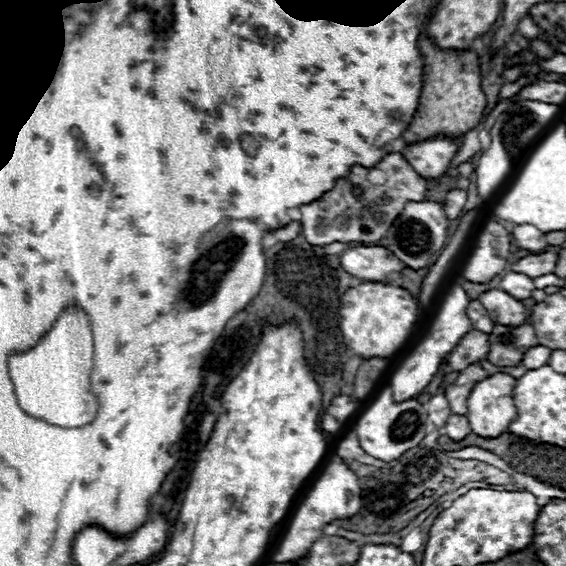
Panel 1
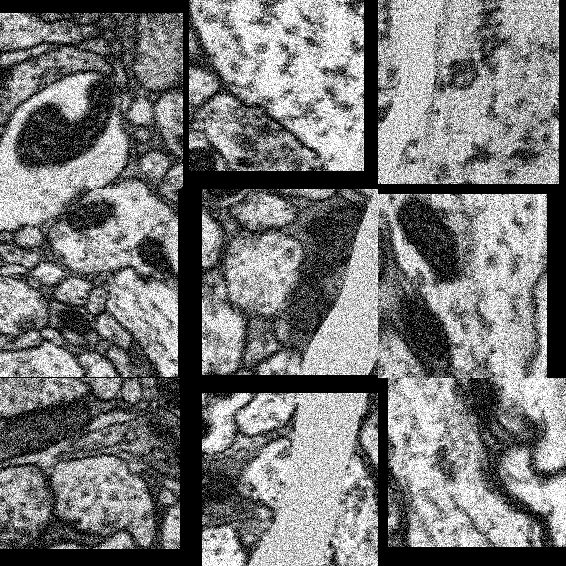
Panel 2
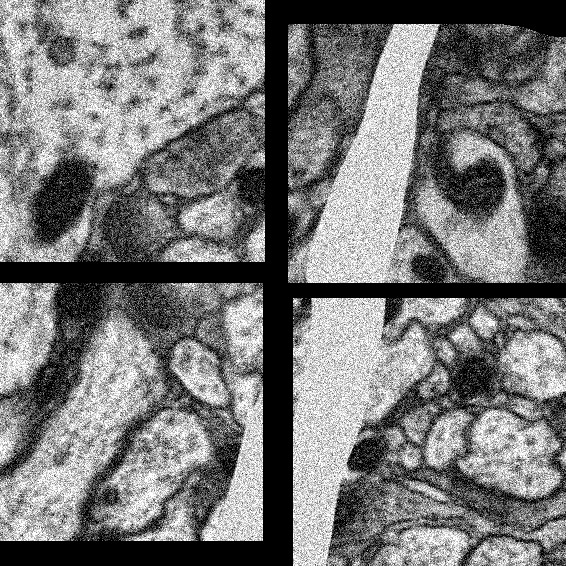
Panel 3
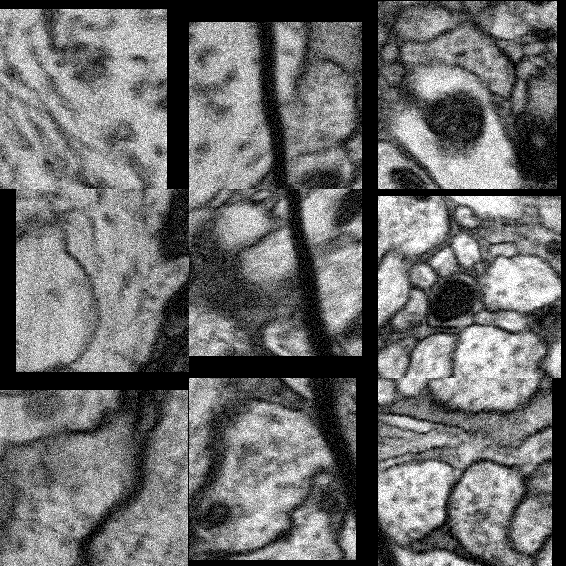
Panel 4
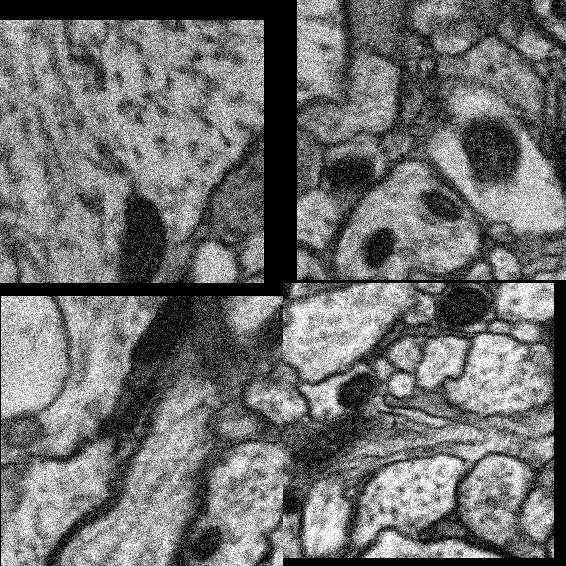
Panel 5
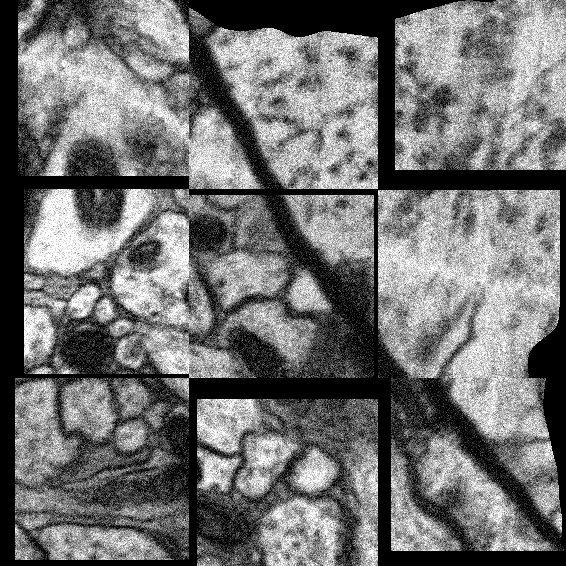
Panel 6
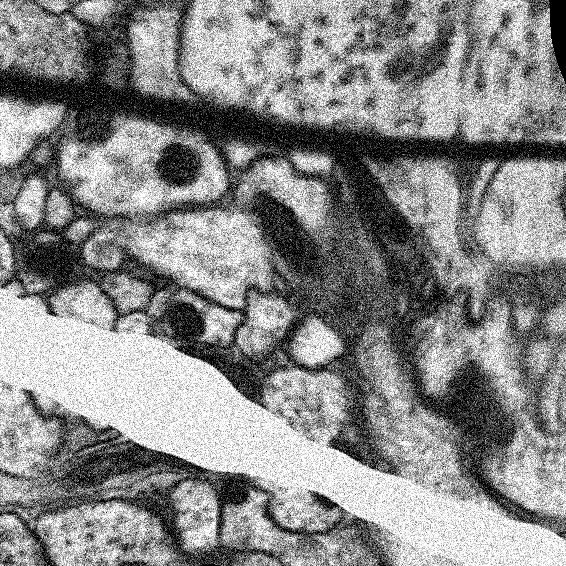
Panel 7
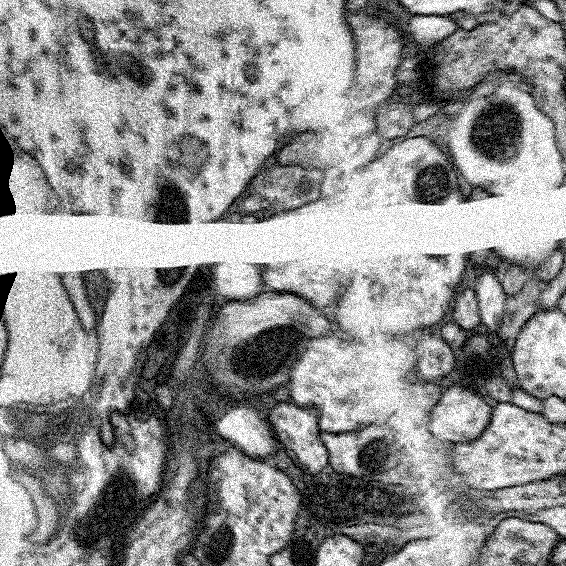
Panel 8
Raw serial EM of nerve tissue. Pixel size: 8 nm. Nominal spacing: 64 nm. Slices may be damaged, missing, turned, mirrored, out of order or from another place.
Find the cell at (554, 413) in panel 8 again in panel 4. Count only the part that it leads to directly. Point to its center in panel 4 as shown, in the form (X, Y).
(509, 320)

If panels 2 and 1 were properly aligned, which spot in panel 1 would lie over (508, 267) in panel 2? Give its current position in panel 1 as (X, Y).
(126, 294)

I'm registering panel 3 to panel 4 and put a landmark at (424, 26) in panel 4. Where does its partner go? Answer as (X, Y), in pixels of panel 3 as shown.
(463, 95)

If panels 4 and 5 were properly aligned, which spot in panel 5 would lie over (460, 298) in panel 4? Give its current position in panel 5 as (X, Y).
(471, 305)

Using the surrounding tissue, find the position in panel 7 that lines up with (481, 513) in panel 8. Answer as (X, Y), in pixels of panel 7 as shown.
(39, 506)

